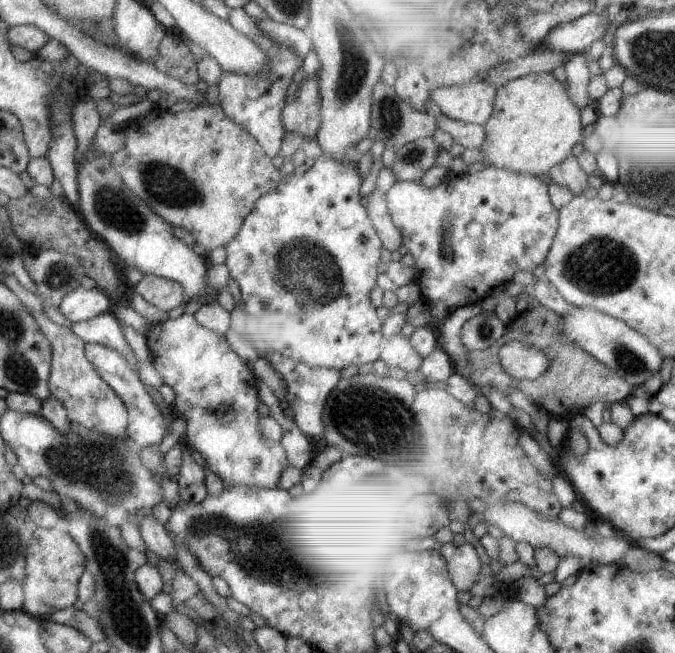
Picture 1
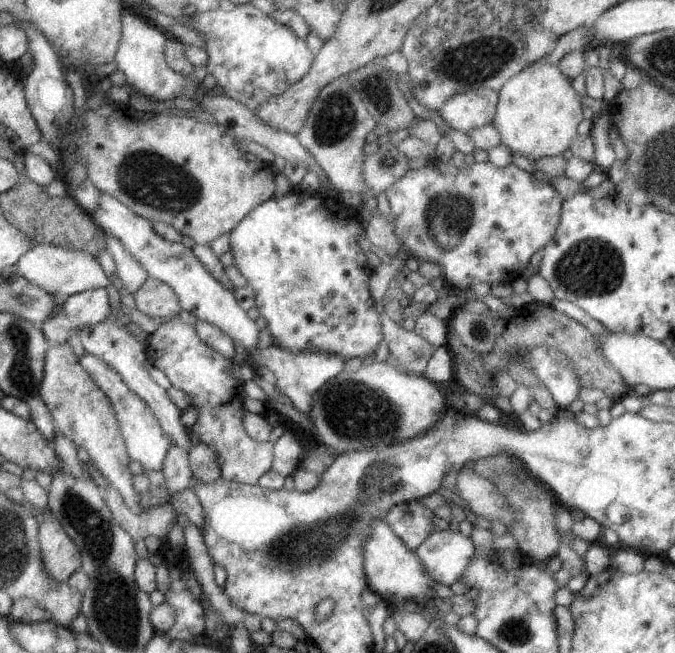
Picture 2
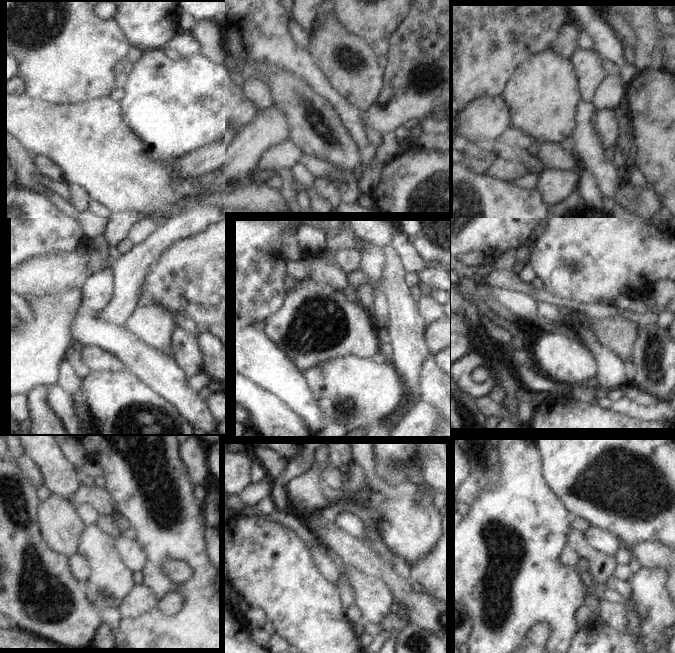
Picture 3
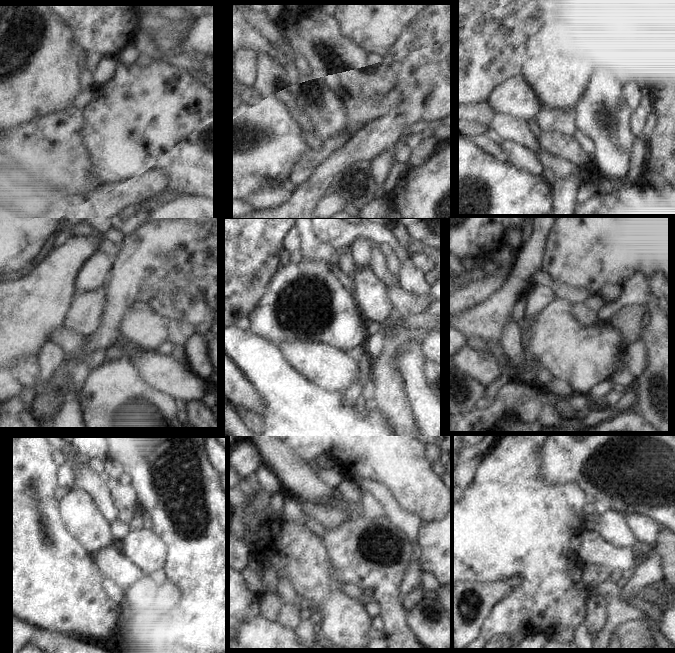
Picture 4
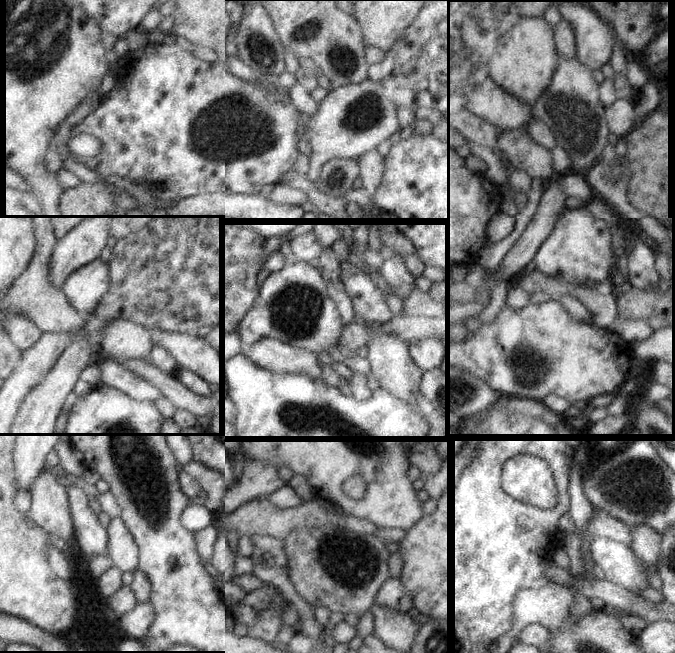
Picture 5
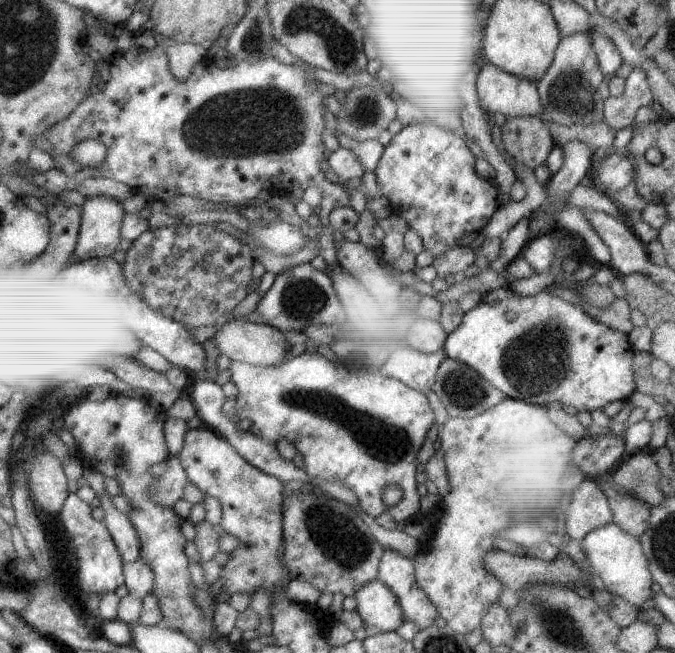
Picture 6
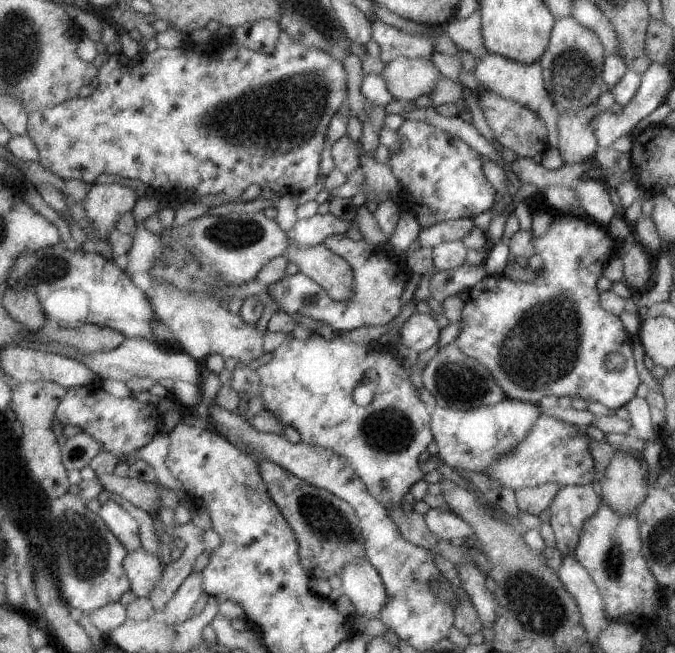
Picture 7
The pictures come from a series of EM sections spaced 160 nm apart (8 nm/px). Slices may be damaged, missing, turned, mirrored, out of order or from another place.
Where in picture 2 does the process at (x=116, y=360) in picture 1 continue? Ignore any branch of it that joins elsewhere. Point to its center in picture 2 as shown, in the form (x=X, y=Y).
(x=148, y=443)

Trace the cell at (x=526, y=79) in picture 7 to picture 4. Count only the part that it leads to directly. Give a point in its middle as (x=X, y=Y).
(x=514, y=98)

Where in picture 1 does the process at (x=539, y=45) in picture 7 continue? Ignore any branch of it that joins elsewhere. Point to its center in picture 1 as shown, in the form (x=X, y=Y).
(x=533, y=125)

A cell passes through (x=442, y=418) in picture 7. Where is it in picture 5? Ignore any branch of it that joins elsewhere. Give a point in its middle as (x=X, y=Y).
(x=468, y=563)

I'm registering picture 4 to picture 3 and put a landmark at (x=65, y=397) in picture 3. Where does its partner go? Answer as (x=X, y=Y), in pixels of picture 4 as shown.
(x=57, y=383)

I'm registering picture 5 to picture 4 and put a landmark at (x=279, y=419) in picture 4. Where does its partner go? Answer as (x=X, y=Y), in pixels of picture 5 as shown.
(x=271, y=431)

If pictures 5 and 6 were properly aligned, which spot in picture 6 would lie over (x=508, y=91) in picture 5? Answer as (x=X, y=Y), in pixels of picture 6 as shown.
(x=516, y=89)

